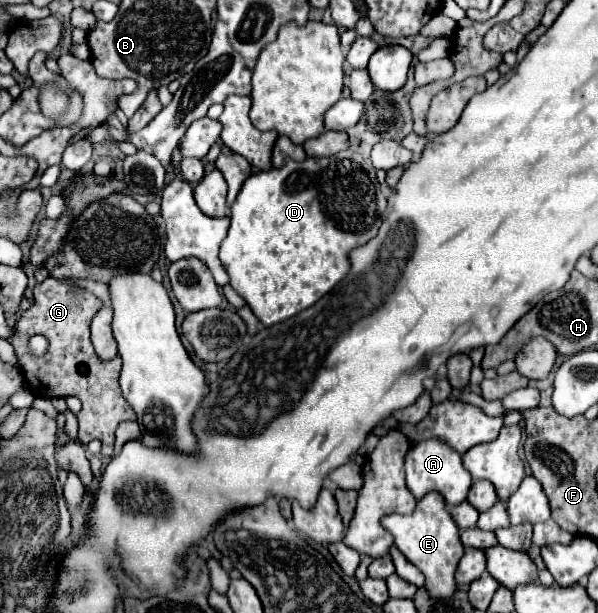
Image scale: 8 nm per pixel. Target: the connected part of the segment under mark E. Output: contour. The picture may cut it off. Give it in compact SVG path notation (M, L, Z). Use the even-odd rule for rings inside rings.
M431 491L417 501L417 507L409 515L387 515L381 519L381 525L393 535L395 547L417 565L427 577L427 591L433 597L451 597L457 589L455 569L463 557L463 543L459 541L459 527L451 519L441 493Z

